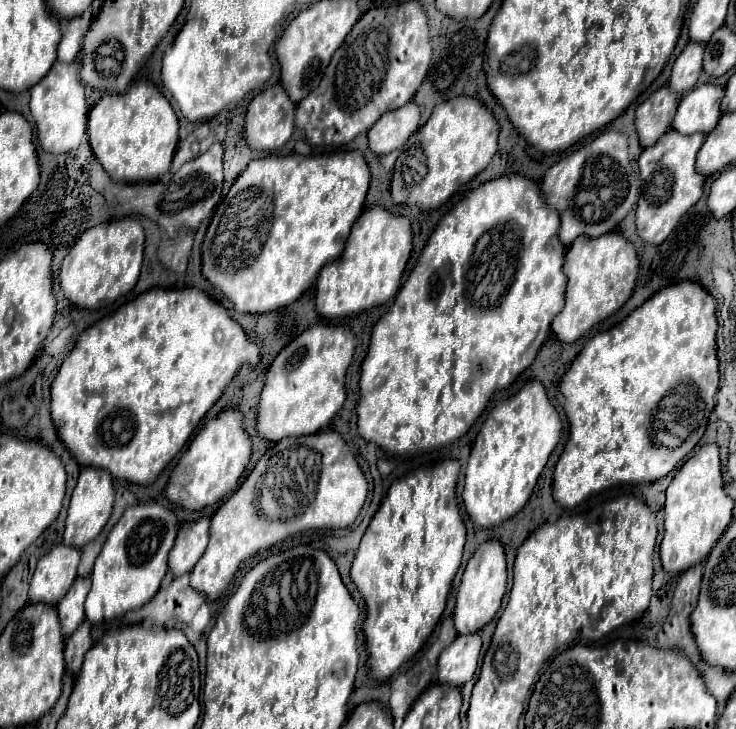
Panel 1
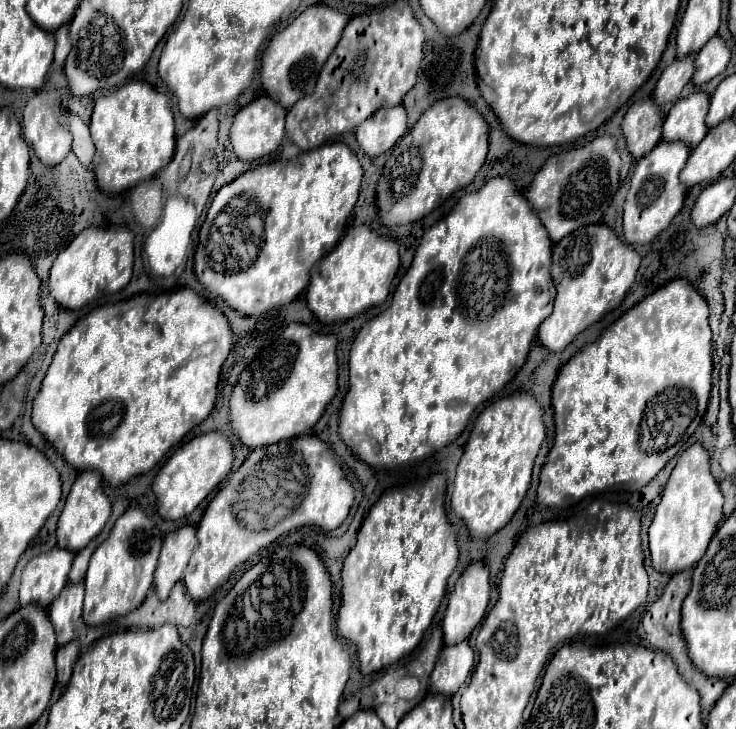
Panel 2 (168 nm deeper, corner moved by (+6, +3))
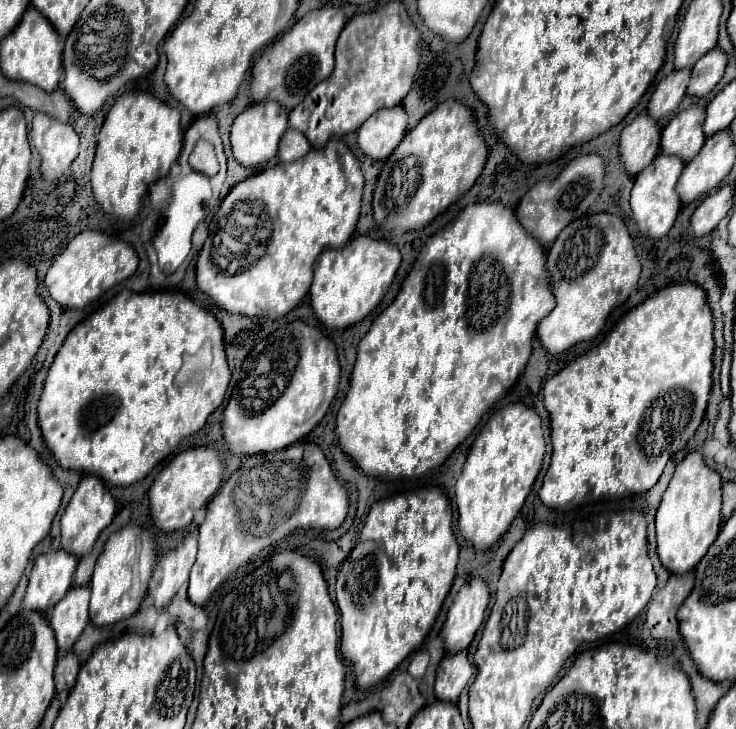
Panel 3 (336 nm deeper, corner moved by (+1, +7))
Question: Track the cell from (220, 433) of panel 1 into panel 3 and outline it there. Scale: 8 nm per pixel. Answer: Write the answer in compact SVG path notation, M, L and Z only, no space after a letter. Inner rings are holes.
M194 447L188 451L178 453L154 479L154 483L148 489L148 505L150 505L150 517L152 523L162 533L180 531L186 525L192 523L196 509L204 507L214 493L218 491L222 483L224 465L216 453L214 447Z

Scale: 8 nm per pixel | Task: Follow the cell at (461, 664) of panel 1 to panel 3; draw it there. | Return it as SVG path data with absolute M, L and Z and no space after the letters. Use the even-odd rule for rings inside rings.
M456 653L456 655L446 655L440 661L438 675L436 675L436 697L440 701L450 701L456 703L462 689L468 685L470 677L474 673L474 665L468 661L468 653Z

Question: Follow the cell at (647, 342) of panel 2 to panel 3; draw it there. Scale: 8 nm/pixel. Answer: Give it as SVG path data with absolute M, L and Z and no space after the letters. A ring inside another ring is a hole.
M676 283L676 285L668 285L662 291L658 291L656 295L648 297L644 303L640 303L638 307L634 307L630 313L626 313L613 327L613 329L605 336L604 341L600 345L596 345L592 351L588 351L586 355L578 357L576 361L572 361L570 365L566 365L562 371L558 371L556 375L552 375L546 385L544 385L544 407L550 413L550 429L552 429L552 463L550 469L544 477L544 485L540 489L540 499L544 505L556 509L556 511L570 511L581 507L589 502L598 501L607 496L616 495L640 495L646 493L648 489L652 489L666 463L672 459L674 453L682 451L688 443L688 439L696 433L698 425L702 423L704 411L706 411L706 403L710 399L710 389L712 389L712 353L714 353L714 321L712 321L712 311L708 307L706 301L706 293L702 287L694 285L694 283Z

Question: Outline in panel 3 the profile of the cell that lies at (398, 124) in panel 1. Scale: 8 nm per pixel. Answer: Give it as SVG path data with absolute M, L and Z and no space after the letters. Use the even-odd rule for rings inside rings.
M398 105L382 109L362 123L358 129L358 147L364 155L380 161L390 157L406 135L406 111Z

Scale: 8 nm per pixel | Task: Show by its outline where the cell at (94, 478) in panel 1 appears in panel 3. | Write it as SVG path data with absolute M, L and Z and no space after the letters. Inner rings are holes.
M84 475L60 519L62 549L66 553L74 553L76 557L88 555L92 551L98 535L112 523L114 515L116 515L116 501L114 501L112 493L104 487L102 481L98 481L98 477Z

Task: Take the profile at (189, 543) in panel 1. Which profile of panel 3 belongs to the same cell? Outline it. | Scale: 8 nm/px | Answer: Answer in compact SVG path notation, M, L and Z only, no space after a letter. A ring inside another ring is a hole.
M188 535L176 549L168 551L158 559L148 583L148 595L152 597L156 609L168 607L178 589L188 583L190 569L196 561L196 549L196 535Z

